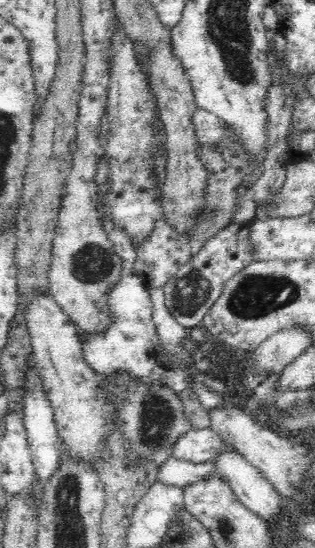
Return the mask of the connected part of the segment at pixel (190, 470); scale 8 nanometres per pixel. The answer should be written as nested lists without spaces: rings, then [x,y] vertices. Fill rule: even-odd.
[[[169,457],[164,464],[158,468],[158,481],[167,486],[185,487],[195,484],[203,477],[218,475],[214,464],[207,461],[195,464],[189,461],[179,460],[175,457]]]

